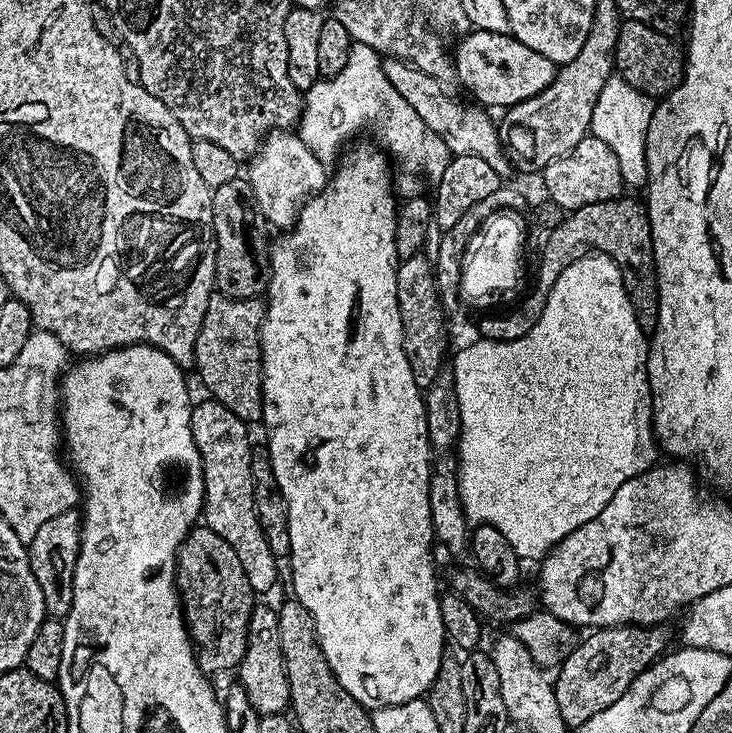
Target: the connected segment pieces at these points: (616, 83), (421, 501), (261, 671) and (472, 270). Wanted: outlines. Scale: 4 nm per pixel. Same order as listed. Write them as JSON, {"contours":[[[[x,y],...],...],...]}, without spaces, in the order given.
{"contours":[[[[615,74],[602,86],[602,94],[598,94],[598,102],[594,106],[591,135],[606,142],[606,146],[614,150],[614,158],[618,158],[618,170],[622,170],[622,178],[629,189],[643,189],[646,184],[644,136],[650,126],[653,107],[653,97],[634,90],[634,86]]],[[[377,147],[377,148],[378,148],[378,149],[376,149],[376,148],[356,148],[356,149],[354,149],[354,150],[353,150],[353,152],[352,152],[352,153],[350,153],[350,154],[349,154],[349,155],[348,155],[348,156],[347,156],[347,157],[346,157],[346,158],[345,158],[345,156],[344,156],[344,157],[343,157],[343,159],[341,159],[341,160],[340,160],[340,161],[339,161],[339,164],[338,164],[338,167],[339,167],[339,166],[340,166],[340,169],[338,169],[338,170],[337,170],[337,172],[336,172],[336,173],[335,173],[335,172],[334,172],[334,171],[333,171],[333,172],[332,172],[332,173],[331,173],[331,176],[330,176],[330,179],[329,179],[329,181],[328,181],[328,183],[327,183],[327,184],[325,184],[325,185],[324,185],[324,189],[323,189],[323,190],[322,190],[322,191],[320,191],[320,192],[317,192],[317,193],[316,193],[316,195],[315,195],[315,196],[313,196],[313,197],[312,197],[312,199],[311,199],[311,200],[309,200],[309,201],[308,201],[308,203],[307,203],[307,204],[305,204],[305,205],[304,205],[304,207],[303,207],[303,208],[301,208],[301,210],[300,210],[300,215],[299,215],[299,216],[297,216],[297,218],[296,218],[296,223],[295,223],[295,224],[293,224],[293,225],[292,225],[292,227],[291,227],[291,228],[289,228],[289,229],[287,229],[287,232],[286,232],[286,234],[284,234],[284,235],[281,235],[281,236],[284,236],[284,237],[282,237],[282,238],[281,238],[281,240],[280,240],[280,241],[278,241],[278,242],[277,242],[277,244],[276,244],[276,245],[274,245],[274,246],[273,246],[273,248],[272,248],[272,260],[271,260],[271,259],[270,259],[270,267],[271,267],[271,270],[272,270],[272,273],[271,273],[271,274],[270,274],[270,282],[269,282],[269,283],[268,283],[268,290],[267,290],[267,293],[266,293],[266,307],[265,307],[265,310],[264,310],[264,325],[262,325],[262,326],[261,326],[261,327],[260,327],[260,373],[262,373],[262,375],[264,375],[264,377],[263,377],[263,378],[262,378],[262,394],[263,394],[263,395],[264,395],[264,418],[263,418],[263,421],[262,421],[262,424],[263,424],[263,427],[264,427],[264,426],[266,426],[266,427],[268,427],[268,441],[266,441],[266,447],[267,447],[267,449],[268,449],[268,457],[269,457],[269,458],[270,458],[270,462],[271,462],[271,463],[272,463],[272,469],[273,469],[273,470],[274,470],[274,478],[275,478],[275,479],[276,479],[276,481],[277,481],[277,482],[278,482],[278,486],[279,486],[279,487],[280,487],[280,492],[281,492],[281,493],[282,493],[282,494],[283,494],[283,495],[284,495],[284,501],[285,501],[285,502],[286,502],[286,506],[287,506],[287,507],[288,507],[288,525],[289,525],[289,526],[290,526],[290,550],[289,550],[289,551],[288,551],[288,556],[289,556],[289,557],[290,557],[290,561],[291,561],[291,560],[292,560],[292,592],[291,592],[291,595],[292,595],[292,596],[293,596],[293,597],[294,597],[294,598],[295,598],[295,600],[296,600],[296,601],[297,601],[297,602],[298,602],[298,603],[299,603],[299,604],[301,604],[301,605],[302,605],[302,606],[306,606],[306,610],[310,610],[310,614],[311,614],[311,615],[312,615],[312,617],[313,617],[313,618],[314,618],[314,626],[315,626],[315,627],[316,627],[316,636],[317,636],[317,637],[318,637],[318,639],[320,639],[320,649],[321,649],[321,650],[323,650],[323,651],[324,651],[324,657],[325,657],[325,658],[326,658],[326,662],[327,662],[327,663],[328,663],[328,665],[329,665],[329,666],[330,666],[330,670],[331,670],[331,671],[332,671],[332,673],[334,673],[334,674],[335,674],[335,675],[336,675],[336,677],[337,677],[337,678],[338,678],[338,682],[339,682],[339,683],[340,683],[340,684],[341,684],[341,686],[342,686],[342,687],[344,687],[344,689],[345,689],[345,690],[346,690],[346,691],[348,691],[348,692],[349,692],[349,693],[350,693],[350,695],[351,695],[351,696],[352,696],[352,697],[354,697],[354,699],[356,699],[356,700],[357,700],[357,701],[358,701],[358,702],[359,702],[359,704],[362,704],[362,705],[364,705],[364,707],[365,707],[365,708],[367,708],[367,709],[369,709],[369,710],[375,710],[375,709],[378,709],[378,708],[385,708],[385,707],[386,707],[386,706],[398,706],[398,705],[399,705],[399,704],[405,704],[405,703],[406,703],[406,702],[410,702],[410,701],[411,701],[411,700],[419,700],[419,699],[421,699],[421,697],[423,697],[423,696],[424,696],[424,695],[425,695],[425,693],[427,693],[427,691],[428,691],[428,688],[429,688],[429,687],[430,687],[430,686],[431,686],[431,684],[432,684],[432,683],[433,683],[433,682],[434,682],[434,678],[435,678],[435,677],[436,677],[436,675],[437,675],[437,674],[438,674],[438,666],[439,666],[439,665],[440,665],[440,664],[441,664],[441,663],[442,663],[442,661],[443,661],[443,660],[444,660],[444,658],[445,658],[445,655],[446,655],[446,637],[445,637],[445,635],[444,635],[444,627],[443,627],[443,626],[442,626],[442,610],[441,610],[441,609],[440,609],[440,597],[441,597],[441,595],[442,595],[442,592],[441,592],[441,589],[439,589],[439,590],[438,590],[438,589],[436,589],[436,564],[435,564],[435,562],[434,562],[434,561],[432,561],[432,544],[433,544],[433,545],[434,545],[434,533],[433,533],[433,531],[432,531],[432,515],[431,515],[431,514],[430,514],[430,494],[429,494],[429,493],[428,493],[428,484],[429,484],[429,482],[430,482],[430,481],[431,481],[431,480],[432,480],[432,470],[433,470],[433,467],[434,467],[434,449],[433,449],[433,447],[432,447],[432,443],[431,443],[431,442],[430,442],[430,441],[429,441],[429,440],[428,440],[428,423],[427,423],[427,422],[426,422],[426,410],[425,410],[425,409],[424,409],[424,398],[425,398],[425,393],[424,393],[424,392],[423,392],[423,391],[422,391],[422,390],[421,390],[421,389],[420,389],[420,388],[419,388],[419,387],[418,387],[418,385],[416,385],[416,383],[415,383],[415,382],[414,382],[414,374],[413,374],[413,373],[412,373],[412,371],[411,371],[411,370],[410,370],[410,362],[409,362],[409,361],[408,361],[408,359],[407,359],[407,358],[406,358],[406,354],[405,354],[405,353],[404,353],[404,339],[403,339],[403,338],[402,338],[402,318],[401,318],[401,317],[400,317],[400,311],[399,311],[399,310],[398,310],[398,298],[397,298],[397,297],[396,297],[396,270],[397,270],[397,267],[398,267],[398,257],[397,257],[397,254],[396,254],[396,243],[395,243],[395,242],[394,242],[394,230],[395,230],[395,229],[396,229],[396,210],[397,210],[397,207],[398,207],[398,200],[397,200],[397,197],[396,197],[396,196],[395,196],[395,195],[394,195],[394,180],[391,180],[391,178],[390,178],[390,177],[388,177],[388,164],[389,164],[389,166],[390,166],[390,160],[389,160],[389,157],[388,157],[388,156],[387,156],[387,155],[385,155],[385,153],[384,153],[384,152],[383,152],[383,151],[381,151],[381,149],[380,149],[380,148],[379,148],[379,147]]],[[[260,603],[253,607],[248,623],[248,645],[238,675],[238,683],[246,690],[250,704],[261,716],[281,714],[291,705],[290,682],[282,658],[282,642],[278,639],[278,611],[275,607]]],[[[505,210],[502,212],[495,212],[494,214],[490,214],[490,218],[486,218],[486,222],[482,222],[482,226],[478,226],[478,230],[476,233],[472,235],[468,239],[468,243],[464,245],[462,249],[462,278],[460,279],[460,295],[461,297],[467,298],[469,296],[472,300],[480,300],[485,296],[488,300],[512,300],[515,301],[517,299],[516,296],[516,283],[520,280],[520,247],[524,244],[524,228],[526,232],[526,224],[522,221],[521,213],[513,212],[511,210]]]]}

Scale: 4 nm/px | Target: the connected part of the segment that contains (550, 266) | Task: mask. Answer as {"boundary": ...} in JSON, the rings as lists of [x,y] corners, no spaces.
{"boundary":[[[617,198],[606,202],[594,202],[590,206],[573,208],[554,231],[547,233],[544,253],[540,256],[540,277],[536,284],[541,293],[547,294],[552,284],[562,274],[571,260],[586,255],[589,250],[604,252],[616,263],[624,279],[626,299],[632,303],[645,334],[656,330],[656,263],[652,253],[652,227],[648,221],[648,210],[636,200]]]}

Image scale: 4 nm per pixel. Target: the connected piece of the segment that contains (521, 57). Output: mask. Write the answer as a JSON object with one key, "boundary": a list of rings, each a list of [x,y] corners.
{"boundary":[[[472,30],[469,33],[469,36],[457,48],[455,45],[454,76],[457,81],[460,79],[472,91],[473,97],[471,96],[471,99],[477,105],[497,104],[500,110],[513,108],[518,102],[546,90],[546,86],[550,86],[550,82],[556,77],[557,65],[552,64],[550,58],[530,50],[530,46],[522,46],[515,36],[502,32],[482,32],[479,30]]]}

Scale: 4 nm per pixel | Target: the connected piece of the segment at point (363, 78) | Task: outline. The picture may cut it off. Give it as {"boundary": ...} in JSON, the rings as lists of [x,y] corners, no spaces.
{"boundary":[[[353,41],[350,57],[338,75],[321,78],[314,86],[305,89],[296,133],[318,162],[330,166],[339,157],[338,148],[342,141],[370,125],[382,138],[383,147],[404,175],[414,176],[420,172],[435,182],[445,173],[452,157],[446,142],[427,126],[411,108],[410,102],[391,85],[381,53],[366,43]]]}

